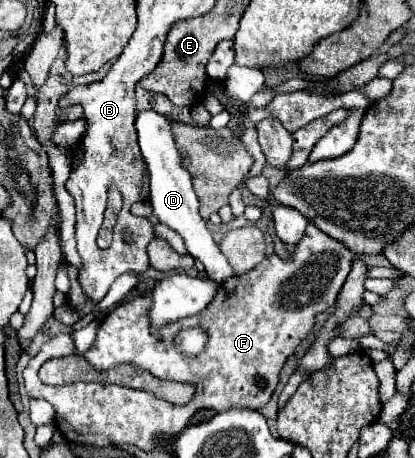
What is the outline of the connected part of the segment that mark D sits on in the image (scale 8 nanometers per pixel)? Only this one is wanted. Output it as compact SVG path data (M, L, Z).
M151 109L149 111L137 111L135 113L135 129L137 129L137 137L139 137L141 155L143 155L145 163L149 165L149 171L151 171L151 199L149 199L149 203L153 207L153 215L159 219L159 223L171 227L175 233L181 235L187 251L205 265L209 279L213 279L217 283L225 283L225 279L233 277L235 273L229 267L227 259L221 255L221 251L219 251L217 243L213 241L205 221L199 215L199 199L195 195L191 177L183 169L181 157L175 149L173 135L171 135L171 121L165 119L163 115L151 111Z

